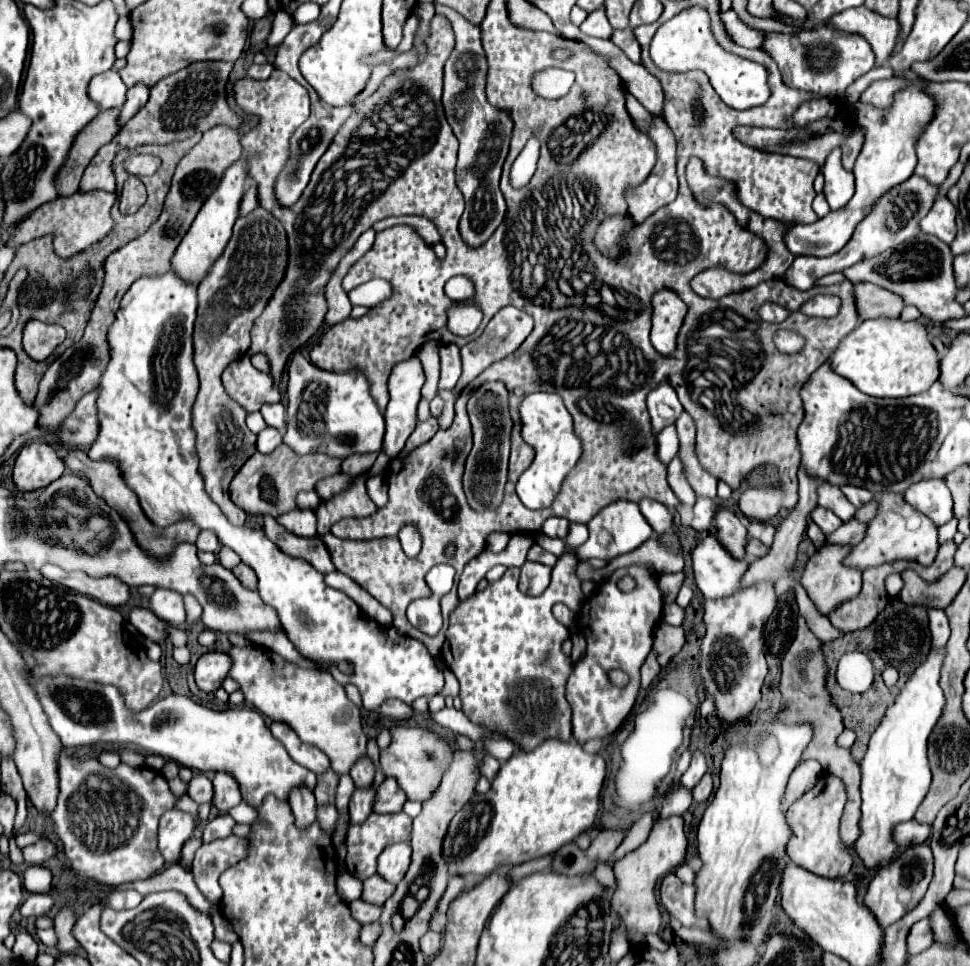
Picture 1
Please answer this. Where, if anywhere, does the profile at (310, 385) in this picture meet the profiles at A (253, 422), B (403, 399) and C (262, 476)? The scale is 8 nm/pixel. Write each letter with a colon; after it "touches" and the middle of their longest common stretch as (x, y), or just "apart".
A: apart
B: touches (384, 430)
C: touches (312, 451)

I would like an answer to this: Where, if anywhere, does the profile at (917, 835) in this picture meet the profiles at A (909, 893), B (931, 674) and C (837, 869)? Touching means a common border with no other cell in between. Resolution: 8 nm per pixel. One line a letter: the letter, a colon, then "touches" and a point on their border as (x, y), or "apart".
A: touches (913, 844)
B: touches (893, 828)
C: apart

